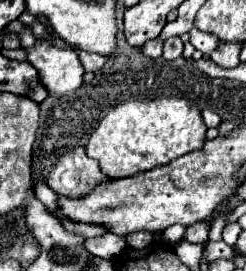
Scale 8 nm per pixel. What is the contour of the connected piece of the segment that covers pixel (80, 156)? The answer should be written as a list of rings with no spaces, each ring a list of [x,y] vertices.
[[[75,148],[69,154],[61,156],[57,166],[49,172],[47,184],[55,194],[61,196],[87,196],[91,188],[97,188],[103,182],[109,182],[97,160],[91,160],[85,154],[85,148]]]

